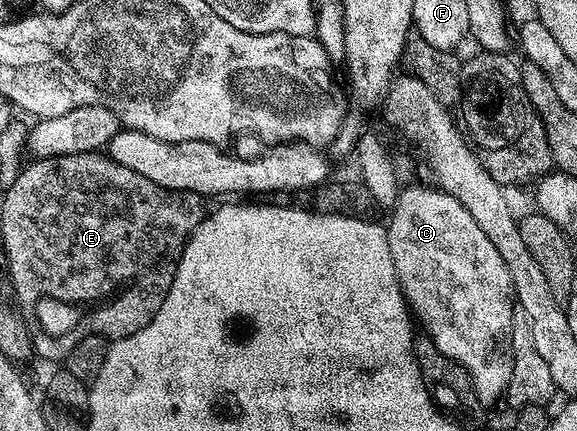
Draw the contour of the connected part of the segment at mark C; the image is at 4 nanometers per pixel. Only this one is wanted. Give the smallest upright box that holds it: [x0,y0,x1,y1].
[387,186,515,405]

